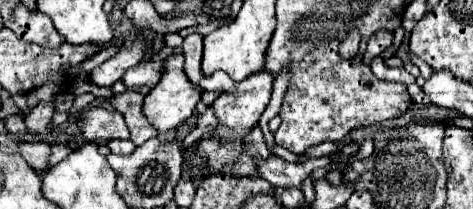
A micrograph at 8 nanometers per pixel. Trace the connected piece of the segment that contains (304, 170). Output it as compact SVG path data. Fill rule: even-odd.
M269 156L267 160L259 160L259 174L261 178L265 178L267 182L275 184L275 188L303 188L303 182L311 176L311 172L315 172L317 168L329 166L329 158L309 158L303 164L291 164L285 162L277 156Z

